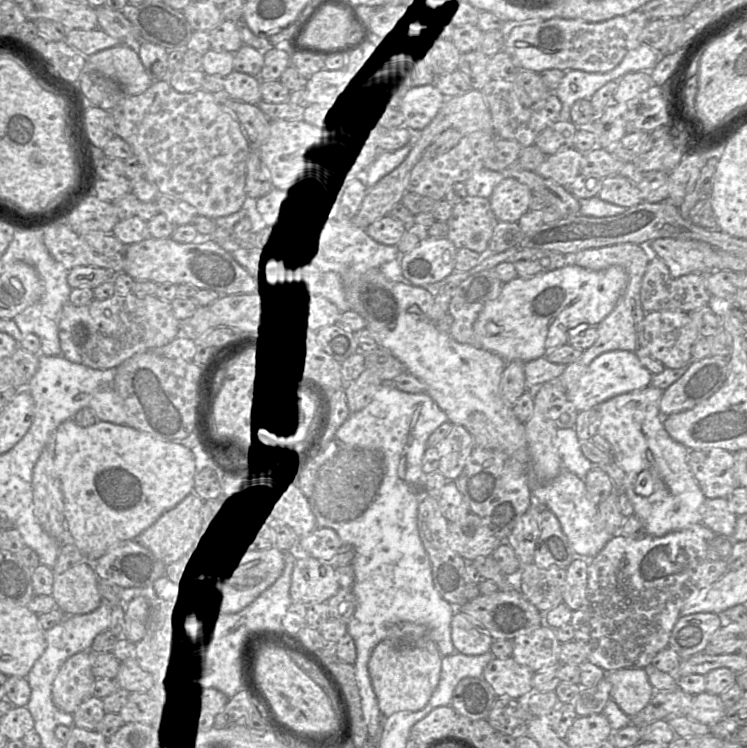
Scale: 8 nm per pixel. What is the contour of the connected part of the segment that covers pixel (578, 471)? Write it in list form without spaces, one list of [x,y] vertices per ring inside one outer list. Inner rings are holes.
[[[573,428],[559,429],[557,440],[563,469],[583,479],[595,466],[584,456],[581,441],[575,430]]]

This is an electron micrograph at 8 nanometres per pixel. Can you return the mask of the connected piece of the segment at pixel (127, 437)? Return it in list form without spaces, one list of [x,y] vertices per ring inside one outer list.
[[[74,419],[60,424],[54,433],[54,462],[55,473],[60,476],[64,494],[64,509],[68,528],[68,539],[85,555],[86,560],[95,562],[114,545],[134,540],[143,531],[152,526],[164,513],[177,506],[185,497],[193,492],[196,464],[192,452],[179,443],[171,443],[153,435],[139,431],[127,425],[117,425],[98,421],[89,427],[81,427]]]

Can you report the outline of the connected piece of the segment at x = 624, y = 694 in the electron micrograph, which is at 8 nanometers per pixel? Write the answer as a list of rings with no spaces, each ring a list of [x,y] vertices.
[[[625,668],[606,674],[611,683],[611,700],[629,717],[634,717],[656,692],[644,668]]]

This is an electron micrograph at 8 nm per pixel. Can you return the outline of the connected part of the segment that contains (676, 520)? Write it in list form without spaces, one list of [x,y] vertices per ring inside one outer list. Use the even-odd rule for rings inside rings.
[[[648,386],[610,398],[596,408],[599,413],[597,435],[610,443],[611,455],[625,472],[625,494],[633,504],[634,515],[643,522],[648,534],[656,537],[699,524],[701,507],[706,500],[687,463],[689,449],[673,440],[664,428],[664,416],[660,412],[663,391]]]

